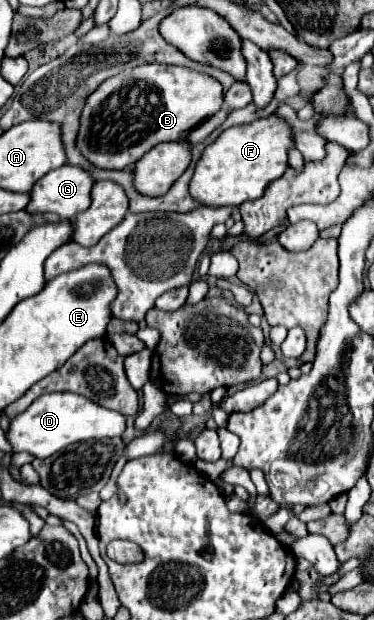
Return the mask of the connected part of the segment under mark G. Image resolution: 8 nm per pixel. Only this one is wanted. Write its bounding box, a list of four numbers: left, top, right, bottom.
[28,165,92,221]

